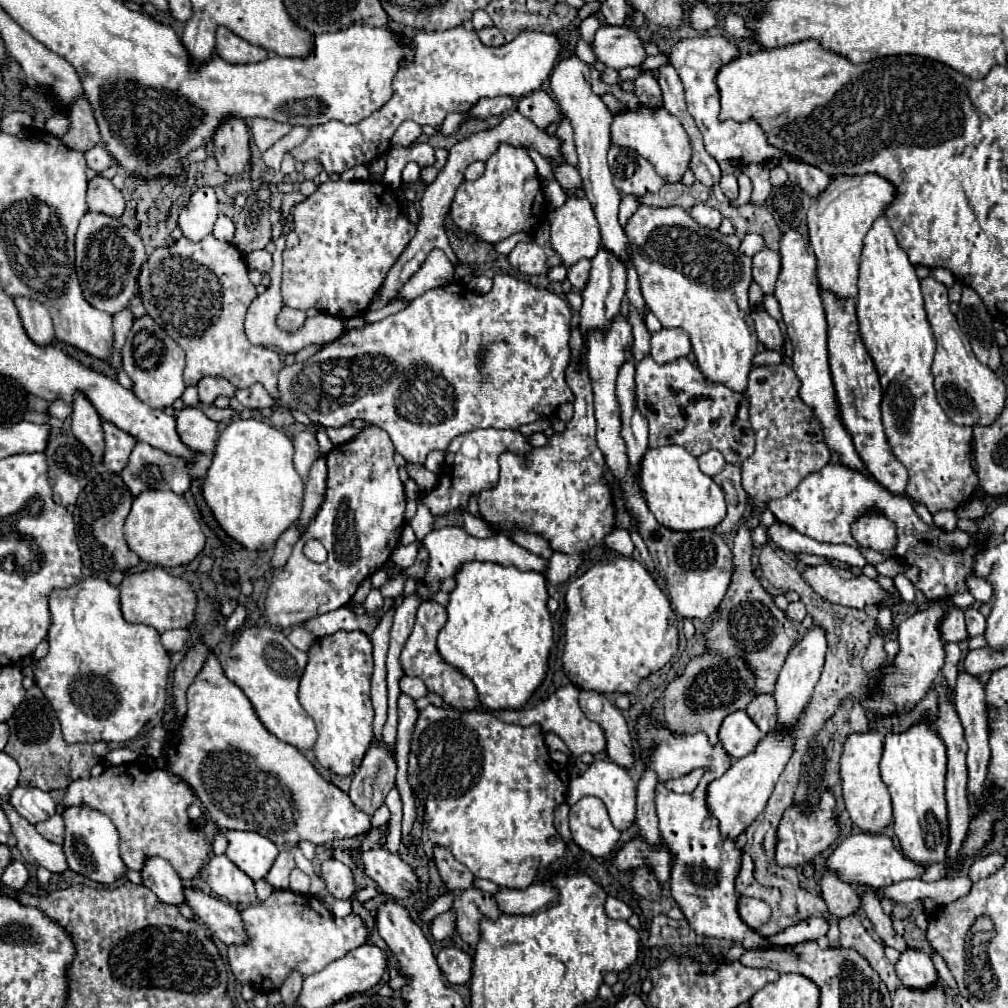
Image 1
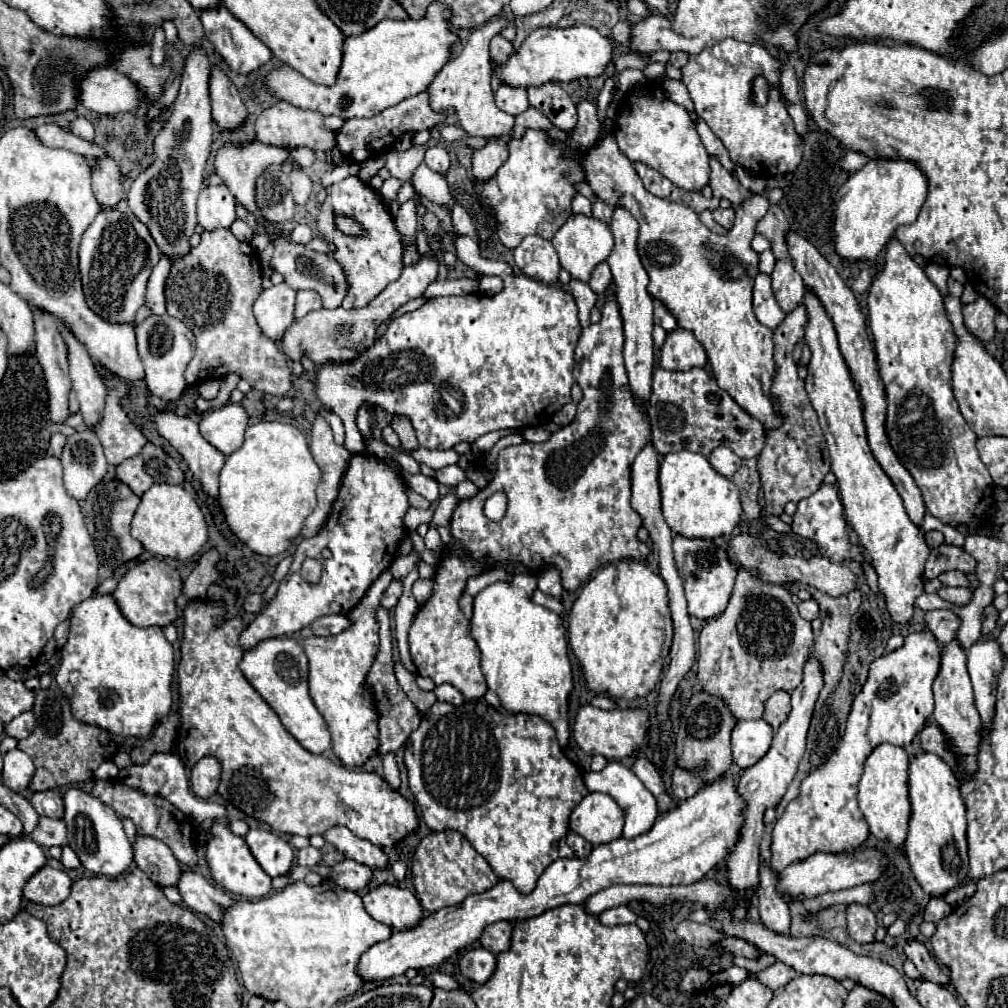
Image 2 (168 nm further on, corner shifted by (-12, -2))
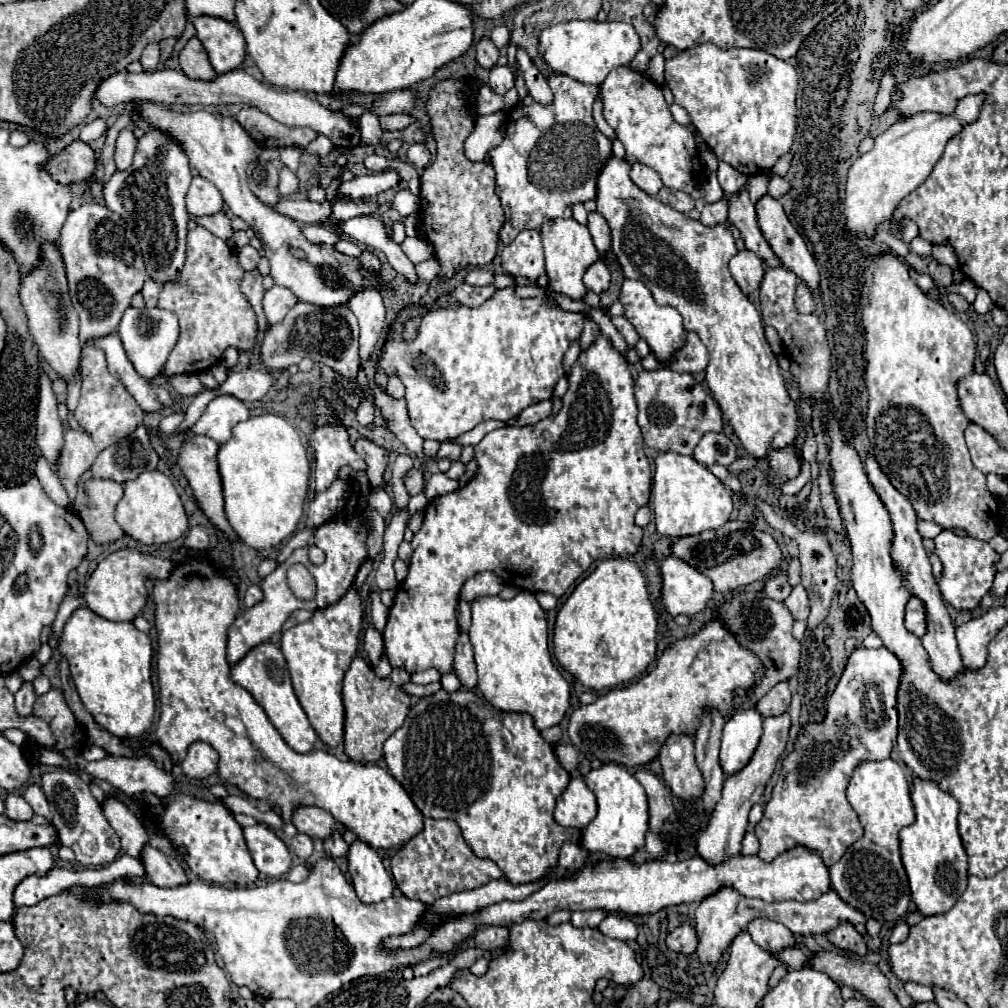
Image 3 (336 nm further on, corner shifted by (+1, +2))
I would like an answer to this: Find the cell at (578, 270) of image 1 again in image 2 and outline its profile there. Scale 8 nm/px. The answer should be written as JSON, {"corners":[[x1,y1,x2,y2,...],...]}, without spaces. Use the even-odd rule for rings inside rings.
{"corners":[[601,262,601,264,595,266,595,270,593,270,593,274,591,274,591,278,589,278,587,284,589,284,589,288,593,292,603,294,611,286,611,282,613,282,613,276,611,276,609,264,607,262]]}

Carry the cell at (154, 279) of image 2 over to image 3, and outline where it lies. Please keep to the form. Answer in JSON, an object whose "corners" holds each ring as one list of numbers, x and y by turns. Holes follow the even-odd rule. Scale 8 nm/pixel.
{"corners":[[146,280,144,288,142,288,142,294,144,294,144,302,146,302,146,308,156,308,158,304,158,294,160,294,160,284,154,282,154,280]]}

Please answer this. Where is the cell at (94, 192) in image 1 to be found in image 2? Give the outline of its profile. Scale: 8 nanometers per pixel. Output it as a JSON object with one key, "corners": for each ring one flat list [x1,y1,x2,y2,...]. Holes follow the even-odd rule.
{"corners":[[101,158,93,166,93,194,101,206,113,208,123,198,121,170,113,158]]}

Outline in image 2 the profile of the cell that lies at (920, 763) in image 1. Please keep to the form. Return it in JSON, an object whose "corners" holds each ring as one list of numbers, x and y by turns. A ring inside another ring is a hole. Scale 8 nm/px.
{"corners":[[921,752,909,762,909,800,911,818,905,840,905,854,915,874,915,880,931,896,943,896,967,876,967,818,965,802,959,790,959,780,951,766,941,756]]}

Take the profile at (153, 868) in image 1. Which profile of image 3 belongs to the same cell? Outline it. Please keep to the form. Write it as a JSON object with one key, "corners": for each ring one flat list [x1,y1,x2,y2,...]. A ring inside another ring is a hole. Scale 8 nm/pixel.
{"corners":[[106,796,102,802,102,812,120,836,122,852,140,860,140,850,148,842,148,834,132,808,116,796]]}

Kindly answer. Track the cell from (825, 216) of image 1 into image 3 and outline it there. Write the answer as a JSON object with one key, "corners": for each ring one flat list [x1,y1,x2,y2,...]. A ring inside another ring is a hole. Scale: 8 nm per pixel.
{"corners":[[984,92,968,94,958,100,954,114,918,112,912,116,902,116,886,132,876,136,874,148,862,154,848,172,844,196,844,216,848,228,856,236,872,236,878,224,890,220,900,200,928,178,932,166,940,160,946,142,956,136,966,124,978,120,984,100]]}

